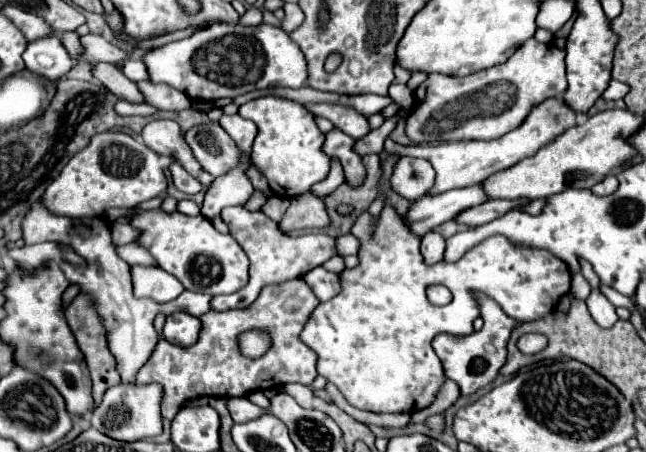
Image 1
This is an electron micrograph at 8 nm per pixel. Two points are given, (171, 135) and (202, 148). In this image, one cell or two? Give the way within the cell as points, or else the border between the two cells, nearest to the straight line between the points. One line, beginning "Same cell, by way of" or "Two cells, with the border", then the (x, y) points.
Two cells, with the border (184, 132), (184, 142), (191, 148), (196, 162), (199, 162), (200, 166), (214, 178)

